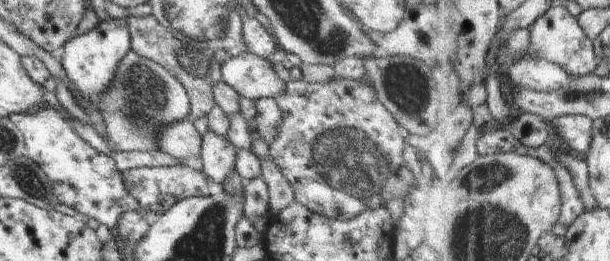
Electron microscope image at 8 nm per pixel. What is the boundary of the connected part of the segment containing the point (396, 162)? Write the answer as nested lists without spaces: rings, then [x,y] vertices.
[[[337,78],[331,79],[331,81],[323,83],[323,85],[311,84],[304,80],[291,81],[286,83],[285,91],[283,91],[281,95],[275,95],[273,99],[279,106],[279,109],[281,109],[281,117],[283,117],[283,119],[281,119],[279,135],[277,135],[275,141],[269,145],[269,156],[271,156],[271,159],[273,159],[273,162],[281,171],[281,174],[289,181],[291,187],[293,187],[295,193],[294,202],[298,202],[300,205],[307,207],[310,211],[329,219],[345,221],[345,219],[355,217],[357,213],[363,213],[365,209],[386,207],[391,199],[403,198],[403,195],[407,195],[409,187],[415,183],[411,169],[409,169],[409,167],[405,165],[405,161],[403,161],[403,149],[407,144],[404,141],[405,131],[395,122],[391,113],[380,103],[372,85],[365,85],[362,80]]]

